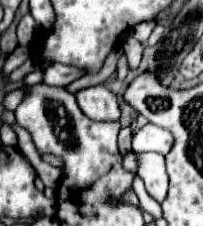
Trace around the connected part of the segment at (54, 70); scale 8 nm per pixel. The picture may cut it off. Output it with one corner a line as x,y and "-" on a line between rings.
52,63
48,69
44,69
44,83
48,85
70,85
72,81
76,81
78,77
82,77
82,71
78,71
76,67
64,67
62,63

